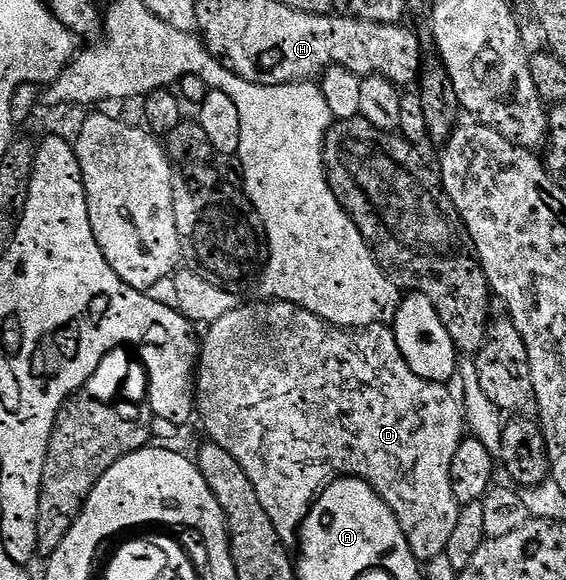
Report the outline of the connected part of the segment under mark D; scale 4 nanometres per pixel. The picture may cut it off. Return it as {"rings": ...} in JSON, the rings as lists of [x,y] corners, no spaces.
{"rings":[[[258,301],[252,306],[236,305],[233,312],[225,312],[221,320],[206,327],[207,335],[202,335],[199,347],[195,397],[197,418],[198,421],[203,421],[203,426],[207,429],[206,437],[225,452],[229,452],[229,456],[233,456],[233,460],[237,460],[237,464],[245,468],[245,476],[249,476],[249,484],[257,488],[257,497],[261,499],[261,505],[269,515],[277,536],[281,536],[281,540],[289,548],[294,547],[299,541],[299,530],[305,516],[310,512],[319,493],[335,479],[350,476],[365,480],[381,496],[381,500],[389,504],[393,516],[397,516],[397,524],[401,524],[401,532],[405,532],[405,540],[409,540],[413,556],[420,564],[432,562],[437,556],[446,554],[449,536],[453,536],[453,527],[457,525],[457,516],[461,509],[457,496],[453,496],[453,484],[449,480],[453,456],[465,437],[465,419],[460,399],[456,395],[454,398],[444,383],[425,380],[417,376],[413,368],[409,368],[405,356],[401,356],[401,348],[397,348],[395,332],[390,325],[378,322],[372,326],[364,326],[362,330],[348,330],[329,324],[292,302]]]}

